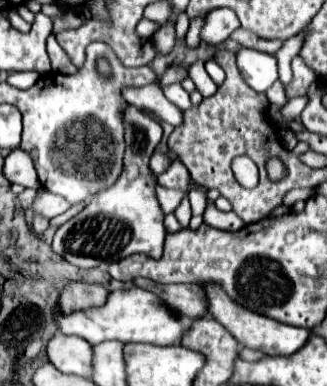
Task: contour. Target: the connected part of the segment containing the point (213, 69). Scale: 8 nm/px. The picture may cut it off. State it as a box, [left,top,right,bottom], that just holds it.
[206,61,225,86]

